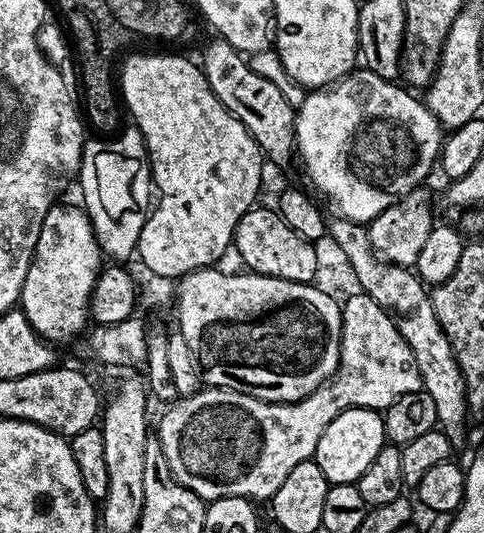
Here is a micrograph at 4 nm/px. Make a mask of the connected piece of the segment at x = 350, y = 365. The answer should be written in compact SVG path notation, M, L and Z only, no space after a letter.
M362 292L358 295L345 298L342 305L342 342L340 343L338 371L326 384L321 385L316 391L312 391L312 395L308 395L304 399L295 402L261 401L252 395L244 395L240 391L203 387L198 392L187 397L178 397L176 401L165 406L164 411L166 411L166 414L158 421L156 436L158 442L164 447L164 459L168 459L168 467L172 467L172 475L181 485L188 487L188 491L195 493L202 501L209 503L216 499L224 499L225 497L249 497L251 501L261 503L265 497L266 500L273 498L274 493L280 491L280 483L284 483L284 479L288 479L288 471L292 471L292 467L296 467L296 463L309 461L313 458L316 451L316 443L320 443L320 435L324 431L324 427L328 427L328 423L332 423L332 419L336 419L336 415L340 415L349 409L376 409L385 411L392 403L396 403L396 399L400 399L400 395L408 395L420 388L422 388L422 376L416 367L416 359L412 355L408 343L404 343L400 331L394 326L393 317L385 309L381 309L367 293Z

